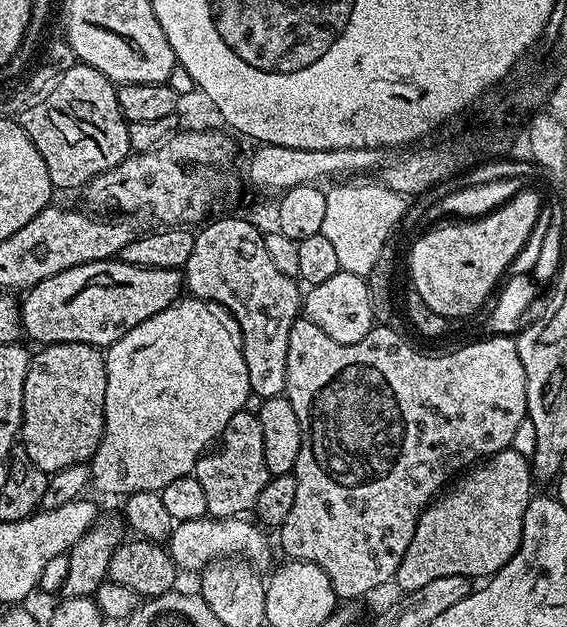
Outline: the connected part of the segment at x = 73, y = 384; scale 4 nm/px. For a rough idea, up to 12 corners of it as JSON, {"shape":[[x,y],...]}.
{"shape":[[105,352],[32,353],[20,447],[50,474],[92,461]]}

